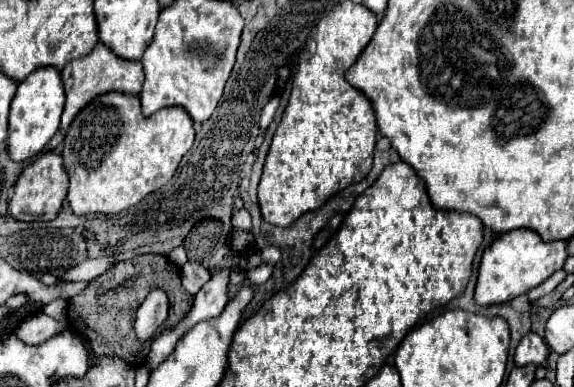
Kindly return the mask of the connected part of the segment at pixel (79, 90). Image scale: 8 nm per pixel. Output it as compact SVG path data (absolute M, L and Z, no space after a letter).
M98 43L88 55L74 59L64 65L62 69L64 89L66 89L66 105L62 113L62 129L66 131L72 117L84 103L90 103L96 95L102 95L104 91L124 91L124 93L140 93L144 83L144 67L140 61L128 61L118 55L114 55L104 43Z

